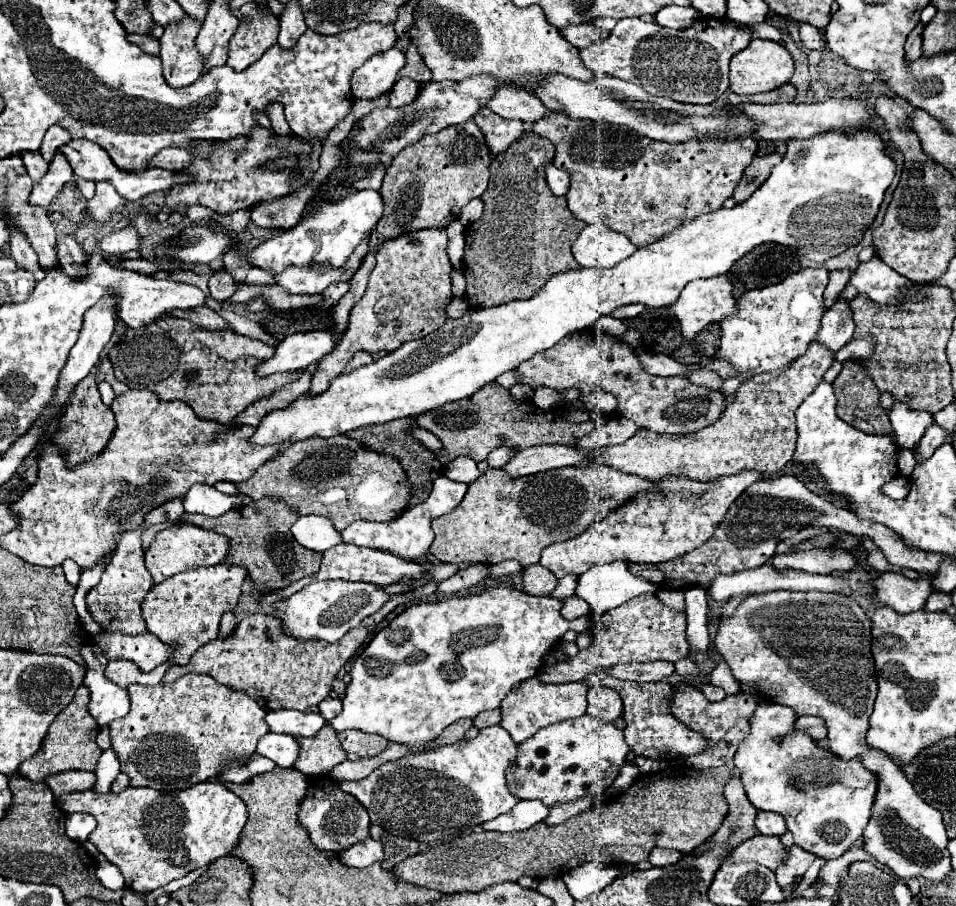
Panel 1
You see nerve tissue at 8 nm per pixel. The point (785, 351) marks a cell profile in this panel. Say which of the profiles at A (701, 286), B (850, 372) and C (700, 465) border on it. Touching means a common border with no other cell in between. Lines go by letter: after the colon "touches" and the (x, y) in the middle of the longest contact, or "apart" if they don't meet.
A: touches (733, 315)
B: apart
C: touches (786, 368)

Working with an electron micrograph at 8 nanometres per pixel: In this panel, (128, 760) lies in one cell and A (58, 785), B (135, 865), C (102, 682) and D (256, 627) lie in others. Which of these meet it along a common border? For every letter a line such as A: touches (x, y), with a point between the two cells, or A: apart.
A: apart
B: touches (169, 791)
C: touches (128, 710)
D: touches (221, 684)

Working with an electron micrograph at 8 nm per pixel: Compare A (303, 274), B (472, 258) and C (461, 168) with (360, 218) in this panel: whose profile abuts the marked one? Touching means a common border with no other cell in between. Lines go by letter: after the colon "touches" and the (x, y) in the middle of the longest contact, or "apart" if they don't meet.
A: touches (322, 266)
B: apart
C: touches (384, 208)

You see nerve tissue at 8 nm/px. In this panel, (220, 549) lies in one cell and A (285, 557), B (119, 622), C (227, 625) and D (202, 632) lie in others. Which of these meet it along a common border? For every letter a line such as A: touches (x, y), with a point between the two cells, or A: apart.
A: touches (212, 531)
B: touches (146, 568)
C: apart
D: touches (187, 570)

